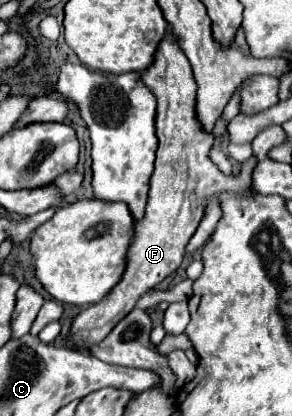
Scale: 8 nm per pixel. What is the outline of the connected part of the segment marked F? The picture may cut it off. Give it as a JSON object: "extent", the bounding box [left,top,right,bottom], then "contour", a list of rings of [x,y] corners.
{"extent":[71,32,257,348],"contour":[[[167,32],[161,40],[153,64],[143,72],[143,84],[157,98],[155,128],[159,138],[155,172],[151,176],[149,200],[143,220],[135,224],[135,236],[127,252],[127,266],[113,290],[97,304],[85,308],[77,314],[71,326],[71,346],[89,348],[101,342],[115,324],[131,312],[135,302],[147,290],[161,284],[169,274],[173,274],[185,256],[187,242],[197,230],[203,218],[203,202],[207,196],[217,196],[219,192],[249,192],[251,172],[257,166],[257,158],[252,155],[241,165],[238,176],[225,178],[225,174],[209,160],[209,150],[213,146],[213,136],[203,130],[197,120],[197,84],[191,72],[191,64],[177,44],[175,34]]]}

